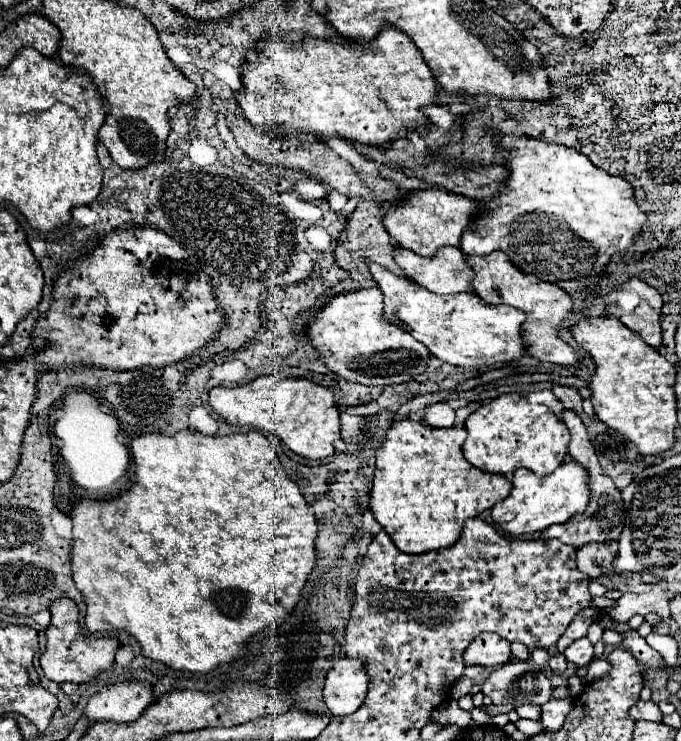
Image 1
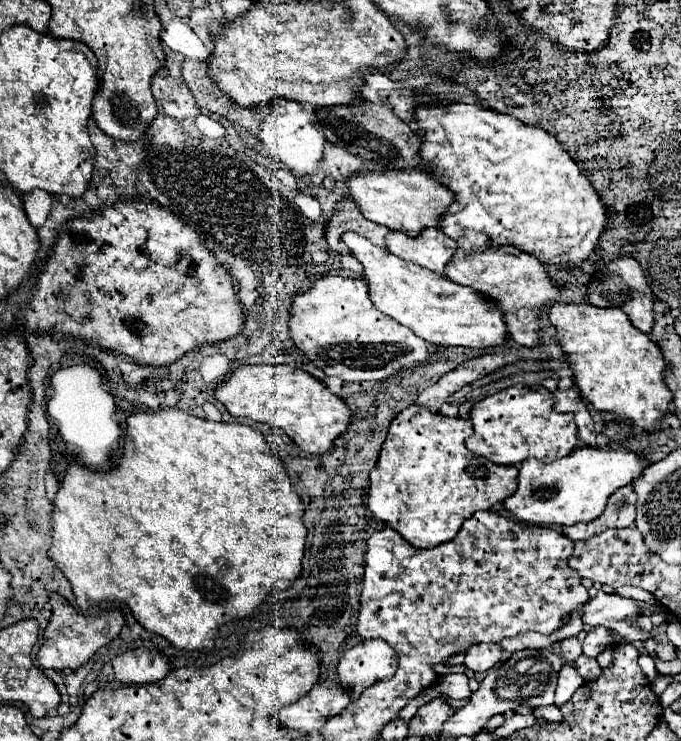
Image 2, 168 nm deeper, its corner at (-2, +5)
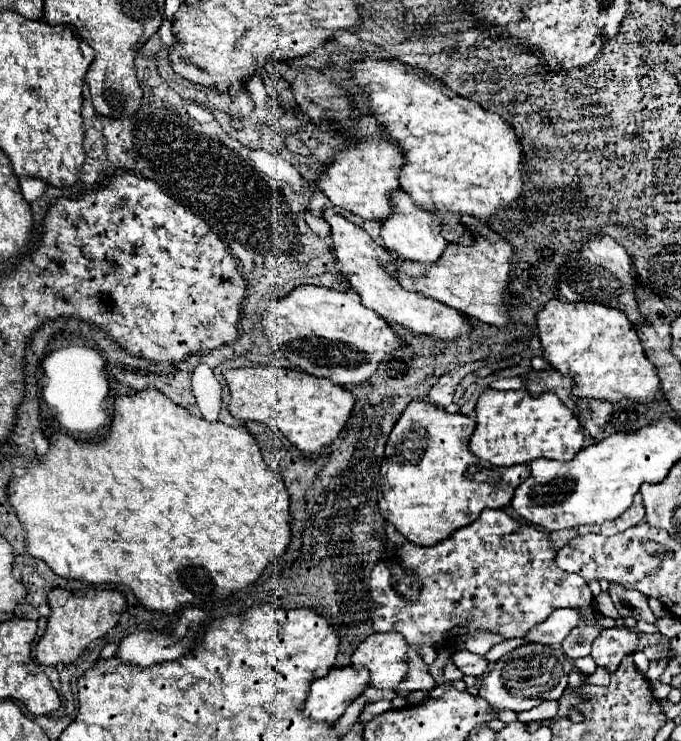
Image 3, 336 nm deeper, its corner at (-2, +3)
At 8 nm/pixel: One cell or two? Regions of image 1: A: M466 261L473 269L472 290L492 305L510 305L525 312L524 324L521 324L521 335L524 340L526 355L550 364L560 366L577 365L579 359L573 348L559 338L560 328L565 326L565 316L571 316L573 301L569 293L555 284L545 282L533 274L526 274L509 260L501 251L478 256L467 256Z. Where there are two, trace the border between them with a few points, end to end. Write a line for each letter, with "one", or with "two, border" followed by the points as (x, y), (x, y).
A: one

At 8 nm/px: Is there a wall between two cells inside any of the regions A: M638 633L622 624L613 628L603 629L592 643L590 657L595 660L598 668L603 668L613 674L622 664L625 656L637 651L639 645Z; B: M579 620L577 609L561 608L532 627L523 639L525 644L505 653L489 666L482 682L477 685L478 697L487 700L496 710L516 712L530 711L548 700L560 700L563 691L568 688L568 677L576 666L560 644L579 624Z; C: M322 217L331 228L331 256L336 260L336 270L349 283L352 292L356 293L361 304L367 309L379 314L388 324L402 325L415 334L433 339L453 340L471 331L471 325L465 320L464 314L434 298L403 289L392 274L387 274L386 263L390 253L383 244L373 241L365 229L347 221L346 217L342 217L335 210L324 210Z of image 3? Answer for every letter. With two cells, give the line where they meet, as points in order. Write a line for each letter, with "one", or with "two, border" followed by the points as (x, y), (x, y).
A: one
B: two, border (525, 642), (542, 644), (559, 646)
C: one

